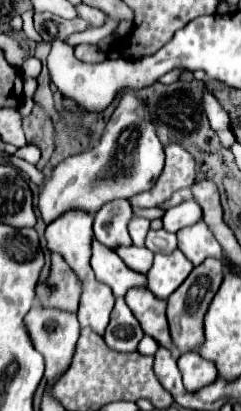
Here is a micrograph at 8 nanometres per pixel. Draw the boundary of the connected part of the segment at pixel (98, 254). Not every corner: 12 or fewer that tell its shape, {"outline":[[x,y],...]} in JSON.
{"outline":[[97,239],[91,243],[95,279],[123,297],[145,283],[145,275],[129,271],[115,251]]}

